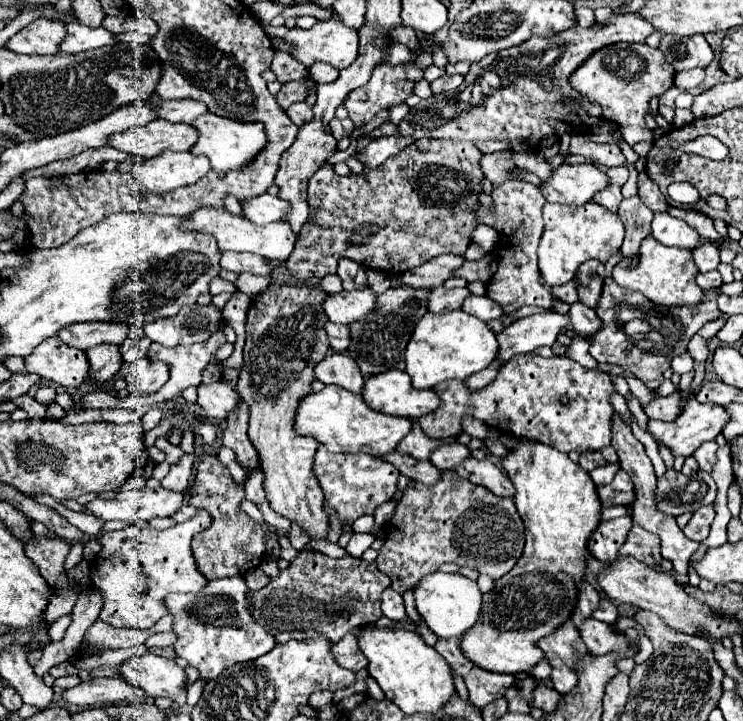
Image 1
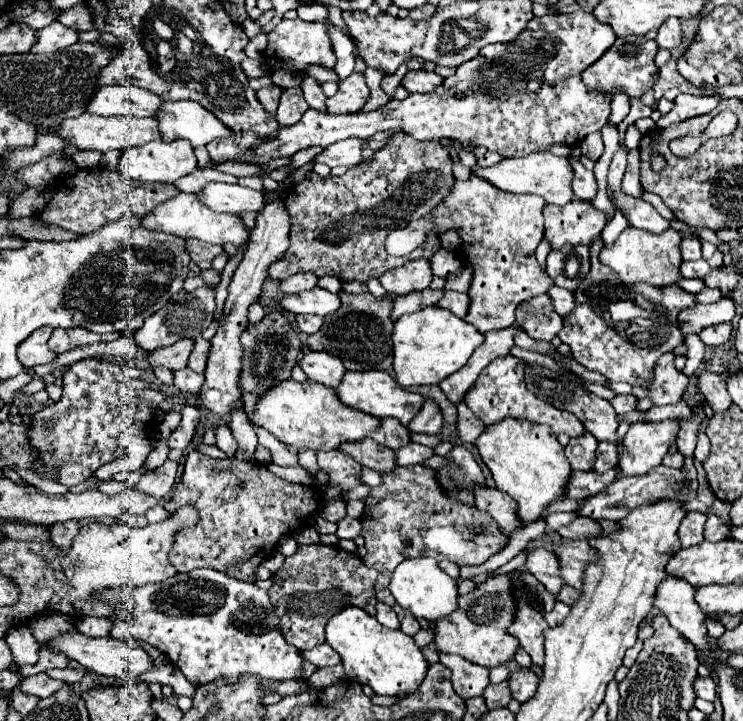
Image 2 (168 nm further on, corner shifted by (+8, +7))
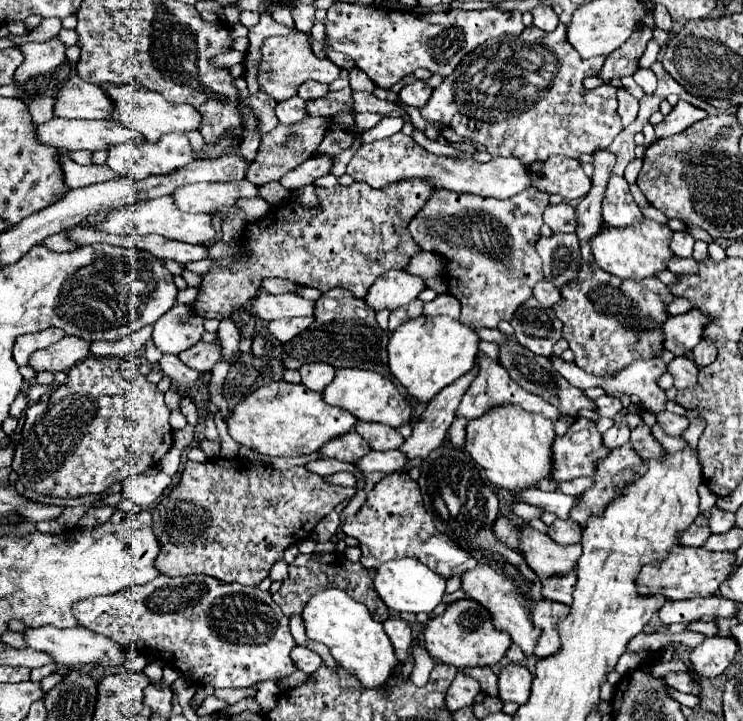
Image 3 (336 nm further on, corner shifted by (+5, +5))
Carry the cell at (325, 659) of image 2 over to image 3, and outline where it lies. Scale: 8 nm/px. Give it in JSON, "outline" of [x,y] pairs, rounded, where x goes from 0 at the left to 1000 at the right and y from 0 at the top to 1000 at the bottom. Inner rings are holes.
{"outline":[[[397,896],[397,899],[392,902],[392,915],[397,918],[397,926],[405,929],[405,932],[410,932],[410,935],[424,932],[424,929],[435,921],[432,910],[429,910],[427,904],[410,899],[410,896]]]}

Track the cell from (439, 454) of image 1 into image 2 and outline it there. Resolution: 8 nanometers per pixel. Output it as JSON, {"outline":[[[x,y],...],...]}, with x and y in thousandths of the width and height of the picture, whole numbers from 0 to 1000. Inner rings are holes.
{"outline":[[[552,613],[552,616],[546,616],[544,621],[533,624],[533,641],[536,641],[536,646],[568,644],[568,641],[576,638],[579,632],[584,632],[584,621],[568,619],[568,616],[560,616],[560,613]]]}

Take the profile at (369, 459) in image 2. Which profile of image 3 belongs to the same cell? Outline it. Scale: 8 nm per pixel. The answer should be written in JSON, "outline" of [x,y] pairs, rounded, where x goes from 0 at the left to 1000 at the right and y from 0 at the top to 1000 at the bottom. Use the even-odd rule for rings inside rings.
{"outline":[[[472,596],[467,602],[459,602],[454,607],[448,607],[445,613],[435,616],[429,630],[435,635],[451,635],[451,638],[462,638],[462,641],[478,641],[483,638],[489,630],[494,630],[499,621],[494,619],[494,613],[489,613],[489,607]]]}

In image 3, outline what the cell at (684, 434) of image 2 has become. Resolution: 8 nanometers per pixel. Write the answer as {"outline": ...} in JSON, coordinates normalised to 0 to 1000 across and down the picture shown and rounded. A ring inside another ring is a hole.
{"outline":[[[892,569],[892,574],[882,574],[882,577],[884,577],[884,588],[890,588],[890,594],[900,605],[917,605],[925,596],[925,591],[927,591],[925,580],[911,577],[911,574],[903,574],[898,569]]]}

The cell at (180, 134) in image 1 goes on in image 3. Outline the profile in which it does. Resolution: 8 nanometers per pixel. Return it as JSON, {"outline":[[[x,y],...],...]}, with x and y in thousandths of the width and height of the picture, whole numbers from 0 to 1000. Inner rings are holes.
{"outline":[[[69,164],[47,180],[52,197],[85,208],[144,208],[147,200],[190,197],[192,189],[152,166]]]}

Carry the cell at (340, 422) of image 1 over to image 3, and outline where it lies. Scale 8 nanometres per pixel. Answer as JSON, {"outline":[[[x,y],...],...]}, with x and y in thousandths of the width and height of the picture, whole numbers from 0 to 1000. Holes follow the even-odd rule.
{"outline":[[[384,527],[362,530],[330,549],[303,585],[319,616],[354,632],[408,632],[429,627],[435,616],[475,596],[480,588],[480,583],[464,569],[437,560],[429,544],[419,544],[408,533],[386,533]]]}

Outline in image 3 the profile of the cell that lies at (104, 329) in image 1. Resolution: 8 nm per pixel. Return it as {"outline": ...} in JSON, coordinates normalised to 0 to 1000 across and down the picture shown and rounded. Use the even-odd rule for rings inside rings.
{"outline":[[[87,466],[77,477],[66,483],[47,485],[39,497],[39,508],[47,516],[79,516],[79,513],[93,513],[98,510],[106,499],[117,497],[120,491],[120,474],[106,472],[101,466]]]}

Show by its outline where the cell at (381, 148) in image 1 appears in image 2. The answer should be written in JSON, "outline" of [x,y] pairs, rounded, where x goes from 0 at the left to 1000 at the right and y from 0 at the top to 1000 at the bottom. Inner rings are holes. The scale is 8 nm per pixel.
{"outline":[[[468,191],[468,194],[458,194],[452,200],[444,200],[441,205],[436,205],[433,214],[428,214],[423,222],[441,227],[444,233],[450,230],[466,230],[474,233],[479,227],[485,227],[485,211],[490,208],[490,200],[495,200],[495,194],[479,194],[479,191]]]}

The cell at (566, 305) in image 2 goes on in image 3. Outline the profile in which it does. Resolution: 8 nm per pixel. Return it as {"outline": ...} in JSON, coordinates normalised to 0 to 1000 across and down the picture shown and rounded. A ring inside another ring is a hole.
{"outline":[[[723,391],[720,397],[717,397],[717,411],[731,422],[731,424],[736,424],[736,427],[742,427],[747,419],[752,419],[752,402],[742,394],[742,391]]]}

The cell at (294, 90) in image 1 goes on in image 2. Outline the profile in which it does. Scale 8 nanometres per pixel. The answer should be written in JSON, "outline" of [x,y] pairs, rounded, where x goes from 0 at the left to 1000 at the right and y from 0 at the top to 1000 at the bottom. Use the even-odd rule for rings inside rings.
{"outline":[[[363,119],[363,122],[353,122],[345,128],[347,139],[355,144],[355,150],[369,161],[371,150],[374,150],[374,136],[380,130],[380,122],[377,119]]]}

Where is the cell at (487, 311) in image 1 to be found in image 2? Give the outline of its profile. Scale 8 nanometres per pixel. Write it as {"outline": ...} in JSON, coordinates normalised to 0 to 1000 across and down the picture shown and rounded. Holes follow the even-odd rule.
{"outline":[[[600,405],[598,413],[590,419],[592,427],[603,427],[616,441],[624,441],[630,436],[630,422],[633,422],[633,411],[619,405]]]}

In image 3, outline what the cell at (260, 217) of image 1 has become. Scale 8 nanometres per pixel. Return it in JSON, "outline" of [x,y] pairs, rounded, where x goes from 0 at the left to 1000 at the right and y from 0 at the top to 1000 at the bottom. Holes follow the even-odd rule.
{"outline":[[[331,247],[297,255],[257,255],[241,258],[233,266],[236,286],[246,294],[284,294],[297,286],[316,286],[319,275],[339,275],[349,269],[349,261]]]}

